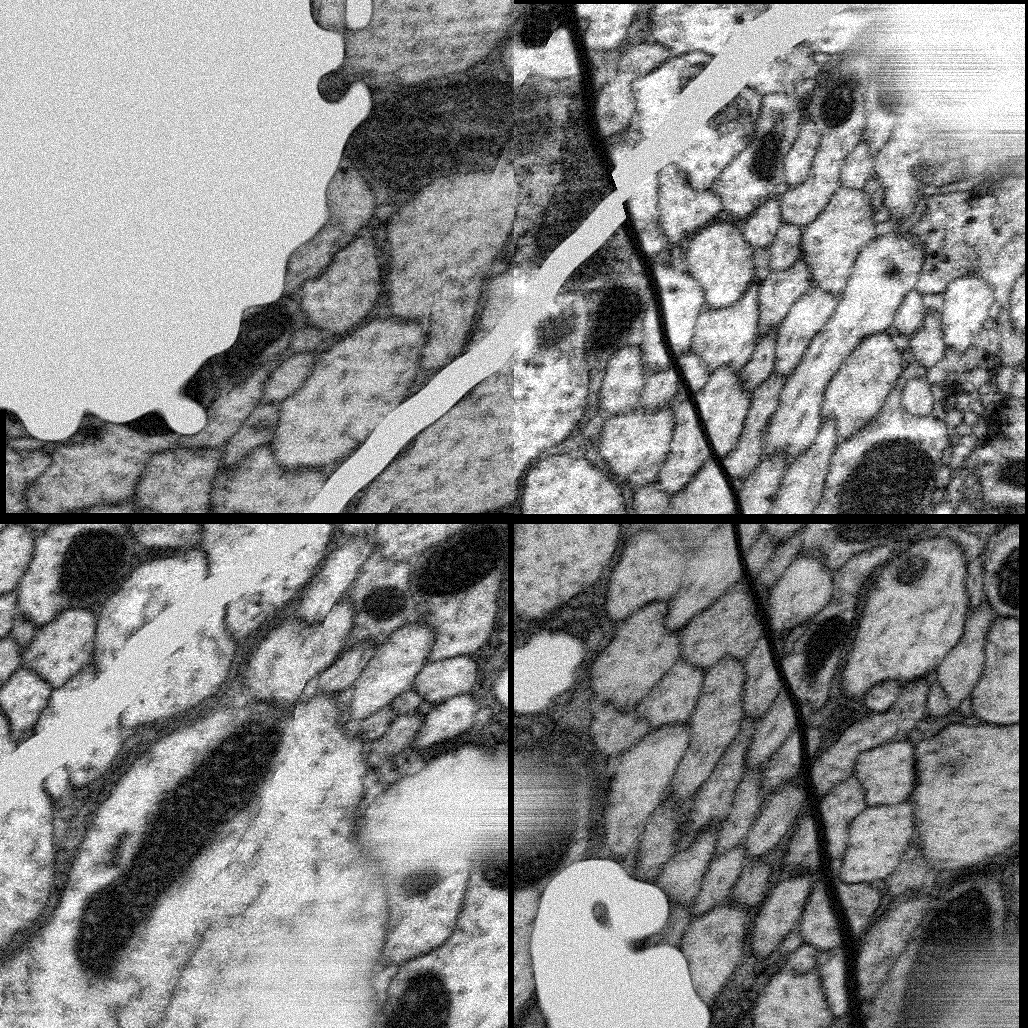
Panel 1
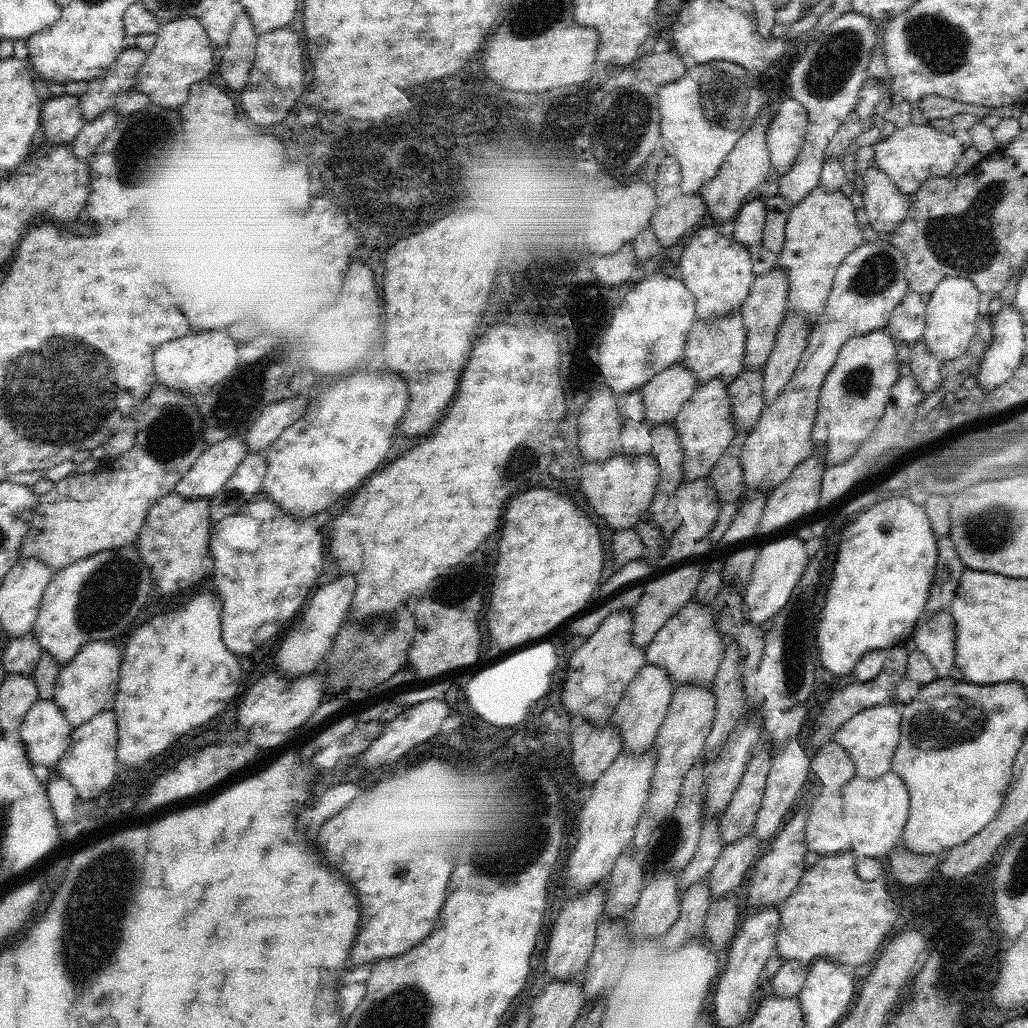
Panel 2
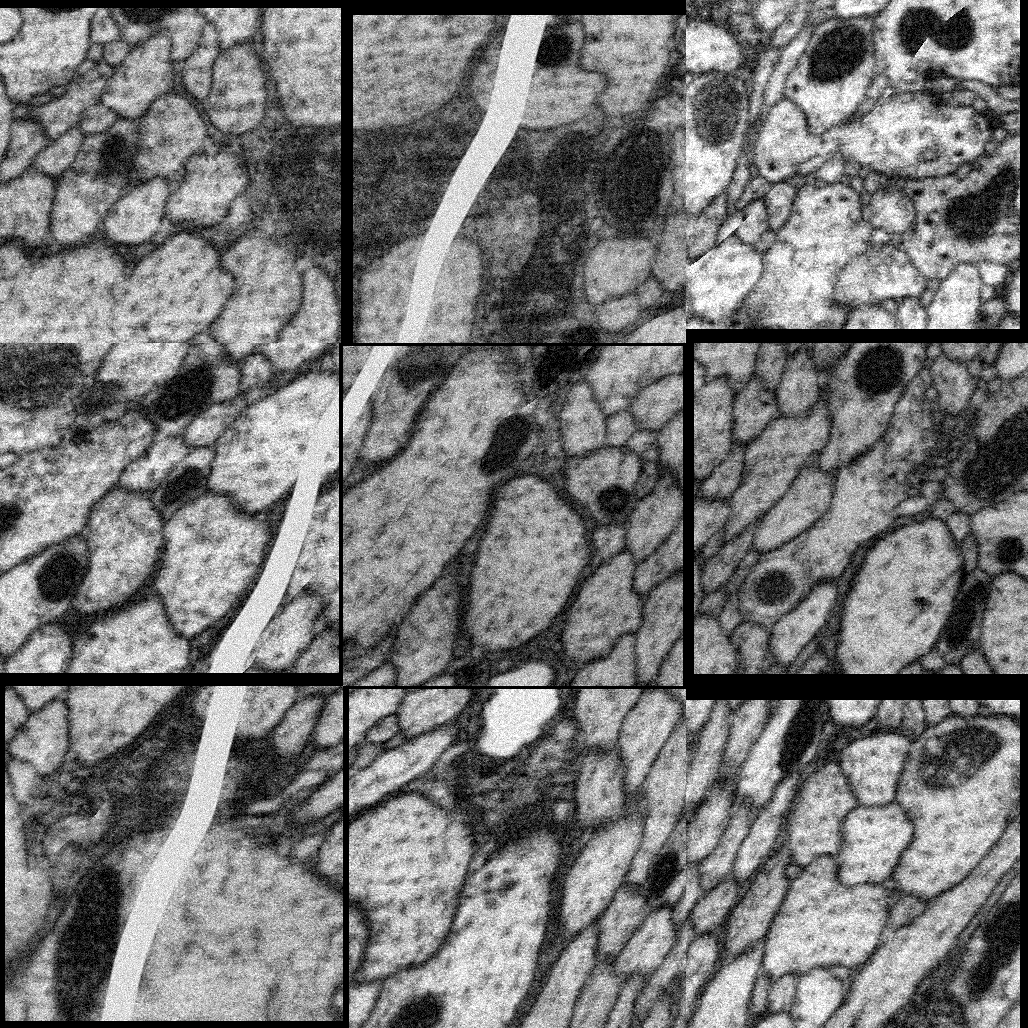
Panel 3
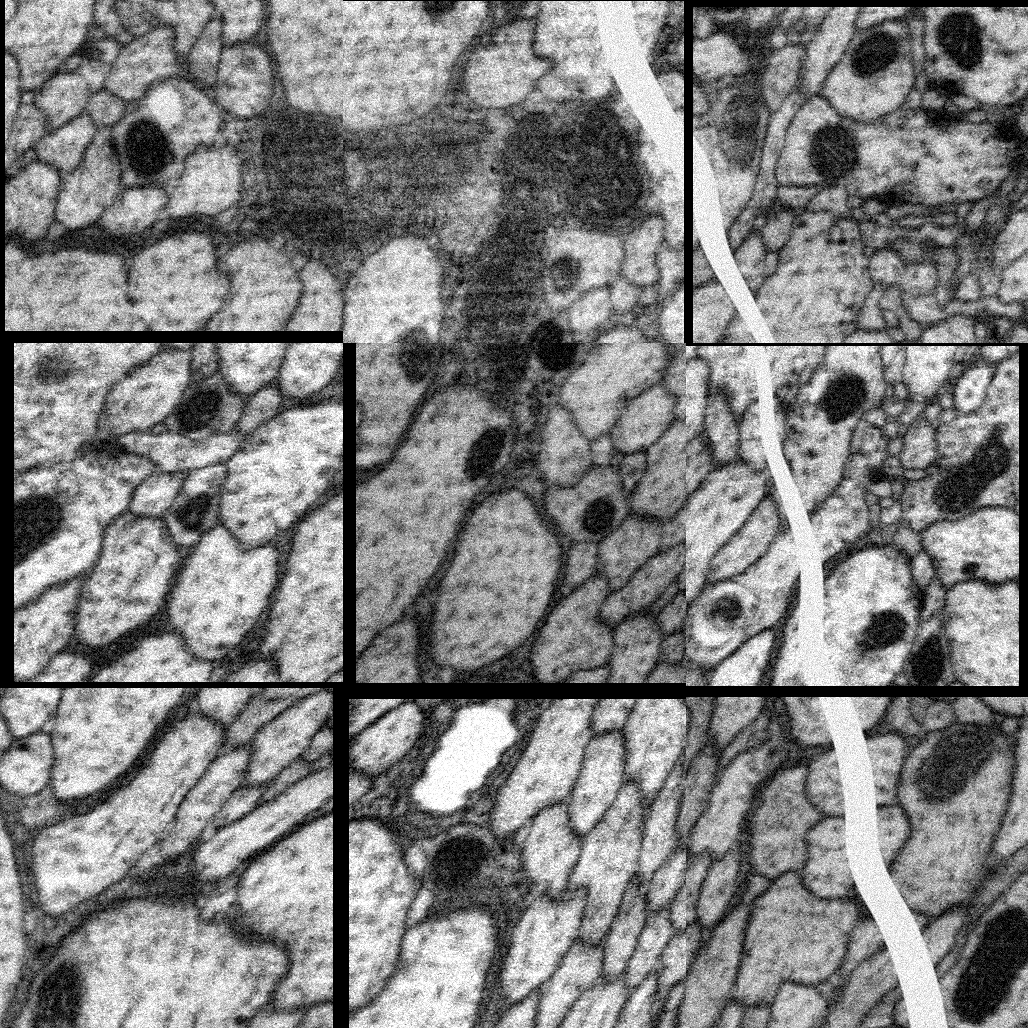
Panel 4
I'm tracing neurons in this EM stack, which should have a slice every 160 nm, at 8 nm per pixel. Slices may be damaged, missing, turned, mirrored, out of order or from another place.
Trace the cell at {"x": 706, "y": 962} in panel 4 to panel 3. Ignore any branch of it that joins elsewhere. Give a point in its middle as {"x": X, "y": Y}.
{"x": 750, "y": 922}

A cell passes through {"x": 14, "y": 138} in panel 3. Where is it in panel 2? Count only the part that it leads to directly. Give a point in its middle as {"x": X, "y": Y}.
{"x": 62, "y": 117}

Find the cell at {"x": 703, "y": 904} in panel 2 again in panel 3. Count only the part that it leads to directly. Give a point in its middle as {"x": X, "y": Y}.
{"x": 681, "y": 960}

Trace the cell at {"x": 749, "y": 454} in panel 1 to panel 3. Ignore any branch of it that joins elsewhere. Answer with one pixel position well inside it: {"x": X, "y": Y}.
{"x": 726, "y": 479}

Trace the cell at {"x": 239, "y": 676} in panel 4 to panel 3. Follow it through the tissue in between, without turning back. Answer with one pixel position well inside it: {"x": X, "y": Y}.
{"x": 286, "y": 637}

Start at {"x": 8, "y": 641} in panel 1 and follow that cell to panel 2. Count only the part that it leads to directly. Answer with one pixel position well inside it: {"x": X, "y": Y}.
{"x": 17, "y": 696}

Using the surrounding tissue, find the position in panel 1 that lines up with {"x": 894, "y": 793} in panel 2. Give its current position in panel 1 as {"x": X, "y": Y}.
{"x": 890, "y": 825}

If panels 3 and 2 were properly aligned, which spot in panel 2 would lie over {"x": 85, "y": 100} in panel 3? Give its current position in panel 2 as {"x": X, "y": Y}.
{"x": 109, "y": 98}

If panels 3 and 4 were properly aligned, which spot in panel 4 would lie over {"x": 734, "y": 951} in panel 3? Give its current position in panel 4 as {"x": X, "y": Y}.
{"x": 718, "y": 959}

